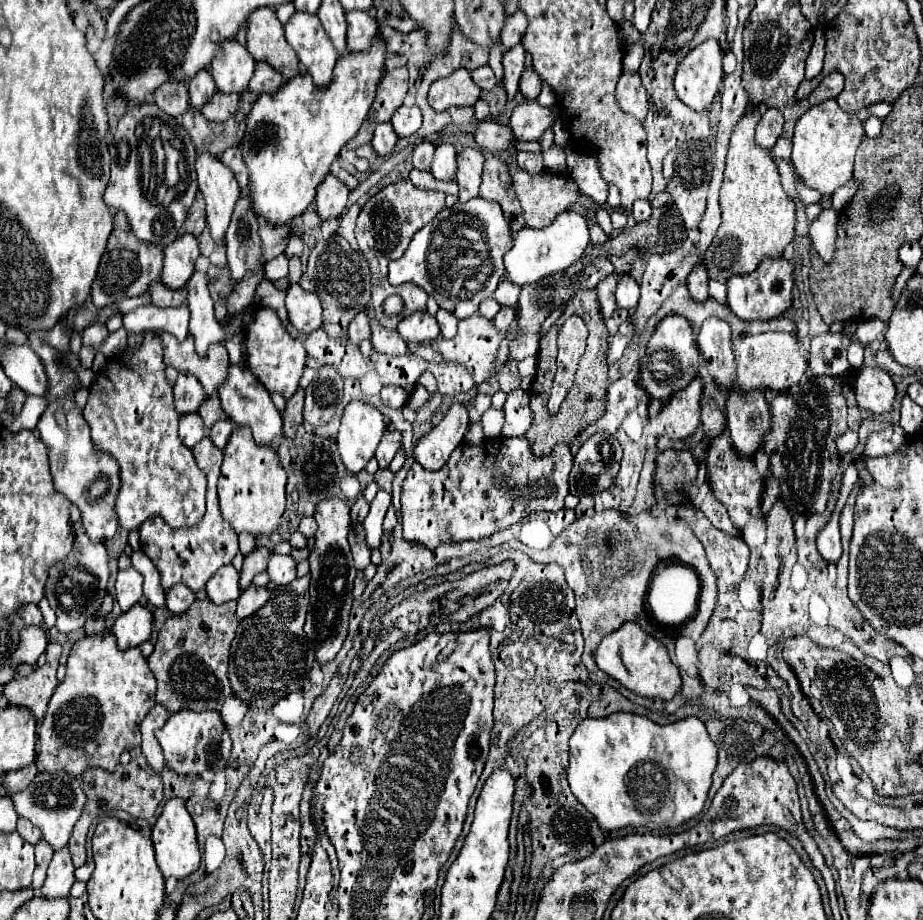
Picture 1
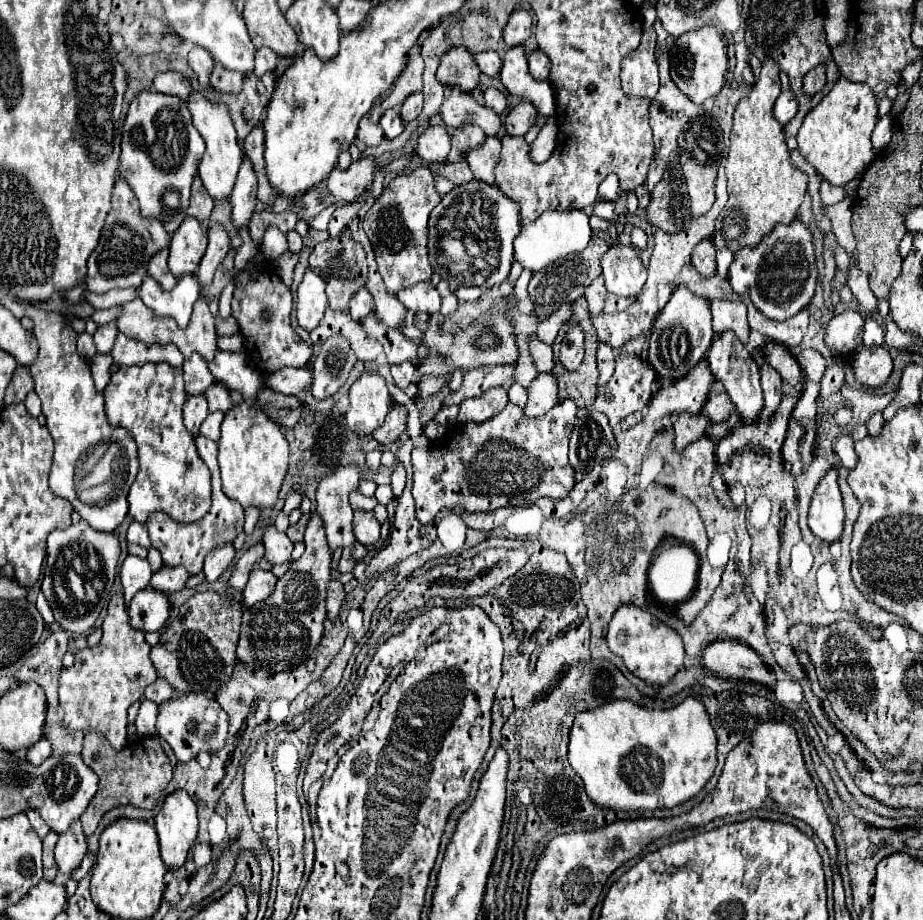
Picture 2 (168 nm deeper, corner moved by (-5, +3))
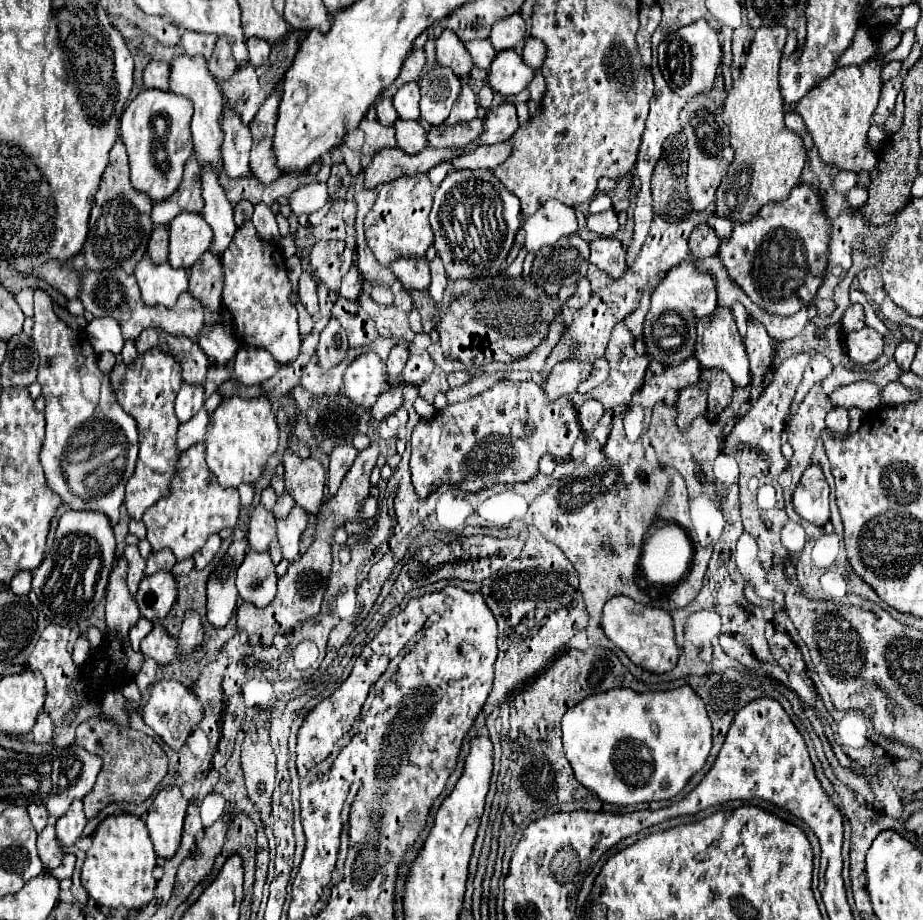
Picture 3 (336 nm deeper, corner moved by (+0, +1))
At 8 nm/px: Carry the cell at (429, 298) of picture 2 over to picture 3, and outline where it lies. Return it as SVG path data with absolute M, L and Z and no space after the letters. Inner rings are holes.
M400 256L390 262L390 268L406 290L424 290L430 286L430 268L426 256Z

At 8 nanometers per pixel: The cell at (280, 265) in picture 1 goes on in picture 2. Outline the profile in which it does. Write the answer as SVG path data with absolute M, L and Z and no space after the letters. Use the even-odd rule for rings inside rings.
M271 226L271 228L267 228L265 238L263 238L263 244L261 244L259 250L273 262L281 254L287 252L287 236L281 230L277 230L275 226Z

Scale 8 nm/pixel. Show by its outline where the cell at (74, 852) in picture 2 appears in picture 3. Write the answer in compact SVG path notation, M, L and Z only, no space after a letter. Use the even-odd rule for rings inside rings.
M74 800L68 808L68 812L58 818L58 824L56 824L56 836L58 836L58 842L60 844L74 844L84 826L86 826L86 816L84 816L84 810L82 810L82 800Z

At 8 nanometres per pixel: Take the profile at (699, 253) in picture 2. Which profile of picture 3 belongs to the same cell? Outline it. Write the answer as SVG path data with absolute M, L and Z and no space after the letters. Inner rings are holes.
M698 224L690 234L690 252L694 258L706 258L716 256L720 246L720 238L714 228L708 224Z

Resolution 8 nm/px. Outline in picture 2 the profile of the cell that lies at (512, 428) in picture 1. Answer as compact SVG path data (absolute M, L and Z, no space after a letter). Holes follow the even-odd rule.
M539 374L535 382L527 388L527 404L523 408L527 418L537 418L547 414L557 404L557 386L551 374Z

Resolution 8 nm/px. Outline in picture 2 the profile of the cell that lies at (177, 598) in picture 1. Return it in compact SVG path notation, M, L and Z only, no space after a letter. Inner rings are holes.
M165 566L153 574L151 588L163 594L173 594L173 592L181 592L183 588L187 588L187 580L189 580L189 574L187 570L183 570L183 566L175 566L175 568Z

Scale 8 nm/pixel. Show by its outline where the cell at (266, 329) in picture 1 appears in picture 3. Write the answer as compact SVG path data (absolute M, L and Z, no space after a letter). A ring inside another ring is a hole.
M246 220L234 234L226 252L220 256L226 274L222 302L232 314L234 330L242 344L254 344L272 354L278 364L294 360L300 352L302 338L298 334L298 312L290 304L292 284L288 280L286 260L276 244L270 244L258 236L252 220Z

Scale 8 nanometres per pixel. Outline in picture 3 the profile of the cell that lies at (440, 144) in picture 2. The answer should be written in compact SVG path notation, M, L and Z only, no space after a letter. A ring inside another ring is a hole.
M398 118L394 122L394 130L396 130L396 144L404 152L414 154L414 152L418 152L418 150L428 146L426 144L426 130L416 120L402 120L402 118Z

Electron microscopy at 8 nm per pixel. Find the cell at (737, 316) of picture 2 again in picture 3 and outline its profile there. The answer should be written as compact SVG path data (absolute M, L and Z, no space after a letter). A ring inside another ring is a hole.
M736 302L736 304L732 306L732 314L734 314L734 318L736 318L736 324L738 324L740 334L744 336L744 334L746 334L746 320L748 320L748 312L746 312L746 308L744 308L740 302Z

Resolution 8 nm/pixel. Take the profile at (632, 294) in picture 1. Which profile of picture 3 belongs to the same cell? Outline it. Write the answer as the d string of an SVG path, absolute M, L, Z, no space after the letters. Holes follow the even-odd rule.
M600 236L596 240L590 240L590 262L598 266L600 270L608 272L612 278L622 276L626 270L626 248L616 238Z

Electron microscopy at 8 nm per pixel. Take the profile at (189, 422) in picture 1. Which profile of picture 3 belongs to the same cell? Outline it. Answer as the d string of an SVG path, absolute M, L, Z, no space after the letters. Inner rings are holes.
M182 384L178 396L176 396L176 416L180 422L190 420L204 404L204 388Z

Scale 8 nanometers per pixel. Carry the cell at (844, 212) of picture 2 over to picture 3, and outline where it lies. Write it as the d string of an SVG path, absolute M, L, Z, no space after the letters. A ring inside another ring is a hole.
M854 186L848 196L846 196L846 202L850 208L856 208L856 206L862 206L864 202L868 200L868 190L864 186Z

